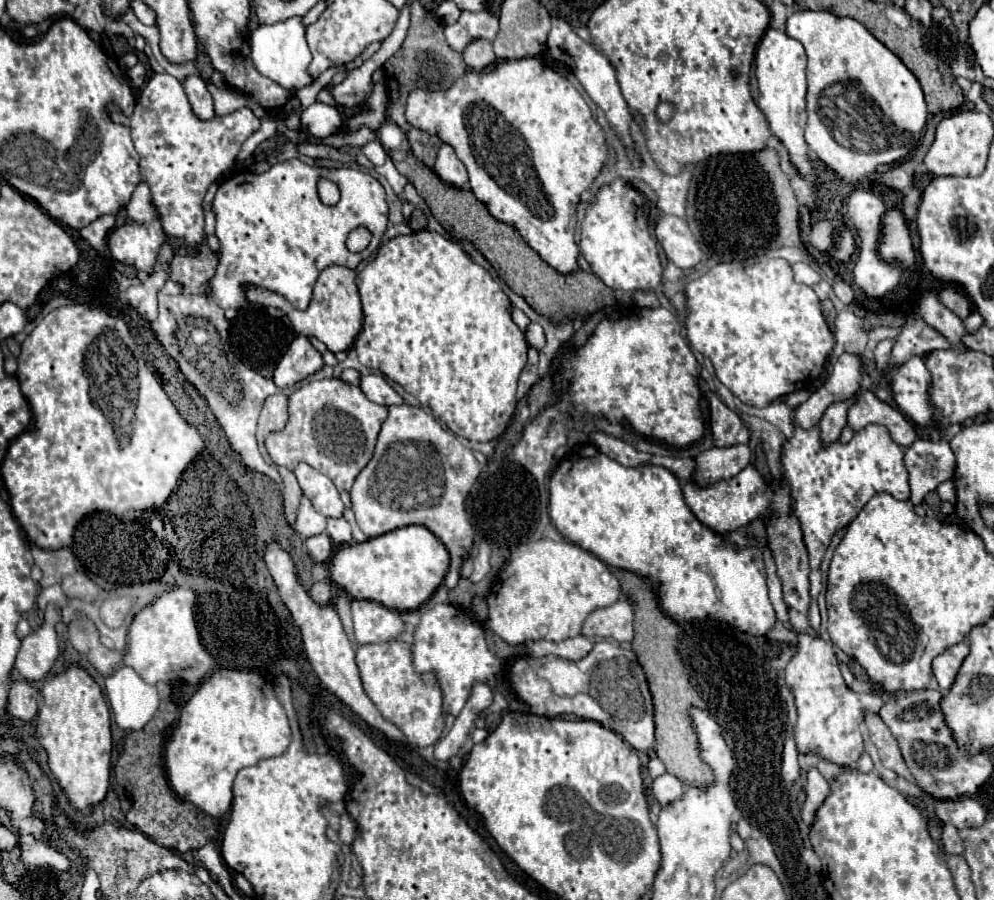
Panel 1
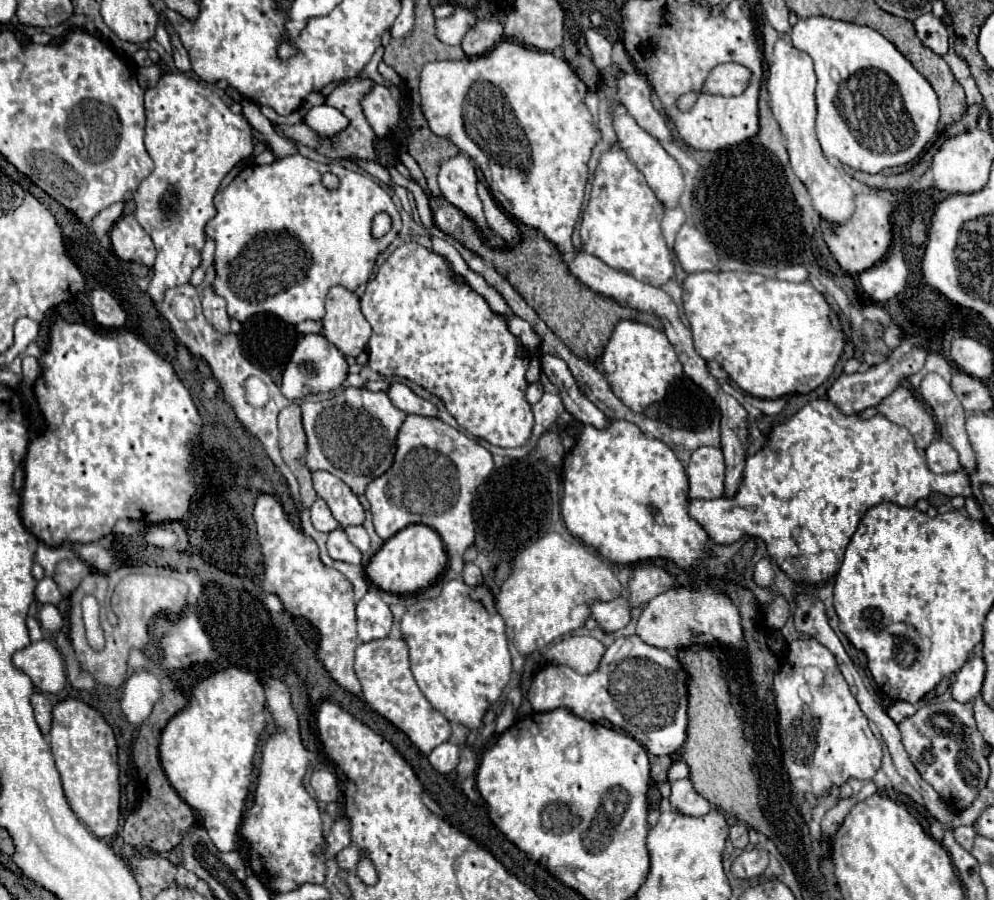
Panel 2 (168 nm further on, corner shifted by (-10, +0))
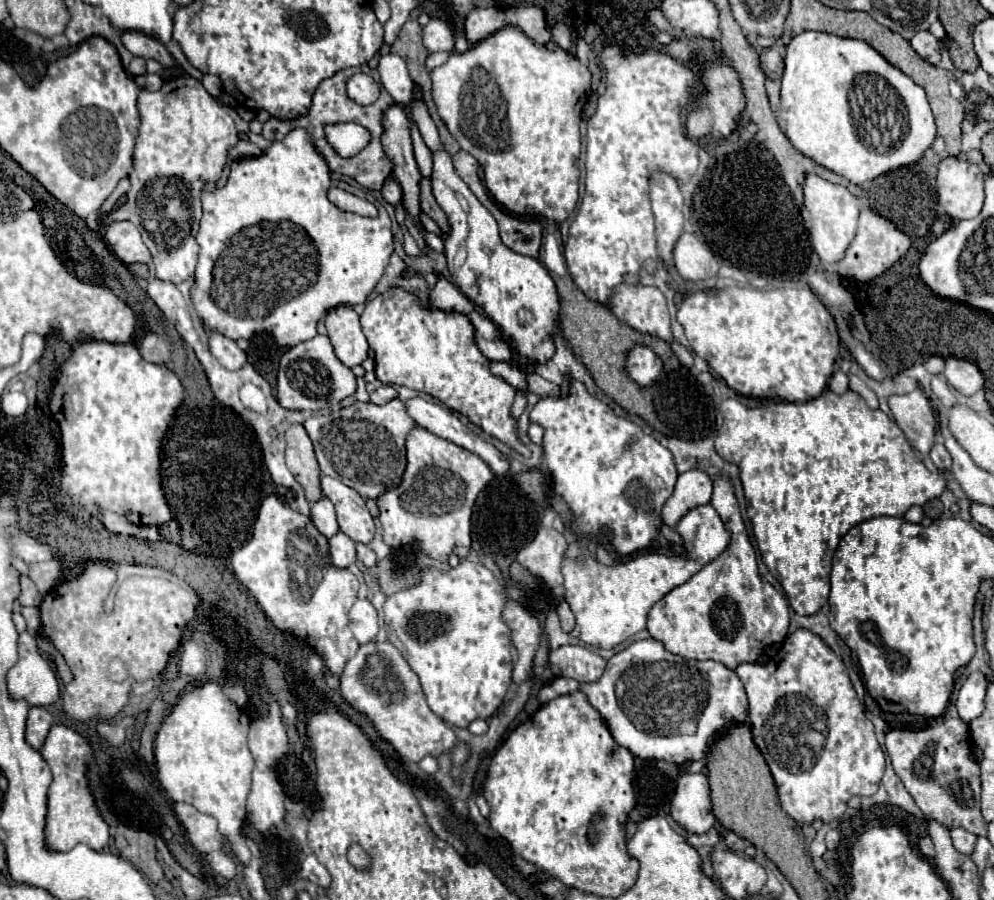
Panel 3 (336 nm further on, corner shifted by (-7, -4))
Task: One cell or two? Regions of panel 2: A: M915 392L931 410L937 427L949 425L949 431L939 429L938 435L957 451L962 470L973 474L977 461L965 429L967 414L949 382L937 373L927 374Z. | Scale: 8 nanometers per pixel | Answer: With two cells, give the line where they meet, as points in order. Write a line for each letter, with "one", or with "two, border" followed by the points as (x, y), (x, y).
A: one

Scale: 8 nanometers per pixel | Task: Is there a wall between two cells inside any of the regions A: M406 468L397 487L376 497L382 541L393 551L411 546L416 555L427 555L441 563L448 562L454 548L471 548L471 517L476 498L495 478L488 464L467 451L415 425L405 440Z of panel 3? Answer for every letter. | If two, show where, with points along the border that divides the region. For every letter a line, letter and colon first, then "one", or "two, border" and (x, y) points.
A: one

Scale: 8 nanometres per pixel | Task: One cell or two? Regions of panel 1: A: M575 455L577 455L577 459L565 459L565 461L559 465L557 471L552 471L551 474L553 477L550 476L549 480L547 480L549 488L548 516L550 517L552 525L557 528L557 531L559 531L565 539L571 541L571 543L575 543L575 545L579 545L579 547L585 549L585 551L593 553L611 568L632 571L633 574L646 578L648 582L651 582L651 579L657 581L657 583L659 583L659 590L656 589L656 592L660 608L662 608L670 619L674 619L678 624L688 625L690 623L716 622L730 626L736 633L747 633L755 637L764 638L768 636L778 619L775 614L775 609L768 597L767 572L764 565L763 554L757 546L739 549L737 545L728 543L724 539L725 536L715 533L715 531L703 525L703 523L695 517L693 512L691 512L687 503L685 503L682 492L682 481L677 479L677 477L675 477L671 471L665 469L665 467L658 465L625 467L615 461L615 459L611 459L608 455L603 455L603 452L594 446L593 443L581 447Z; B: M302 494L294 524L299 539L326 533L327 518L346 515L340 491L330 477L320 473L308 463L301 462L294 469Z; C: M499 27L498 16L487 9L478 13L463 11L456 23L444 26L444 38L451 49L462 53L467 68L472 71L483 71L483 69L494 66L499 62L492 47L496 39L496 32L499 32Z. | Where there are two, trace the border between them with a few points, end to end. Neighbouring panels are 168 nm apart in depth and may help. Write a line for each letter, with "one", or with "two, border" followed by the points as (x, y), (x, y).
A: one
B: two, border (303, 496), (314, 508), (326, 518)
C: two, border (492, 43), (483, 37), (477, 38), (462, 52)

